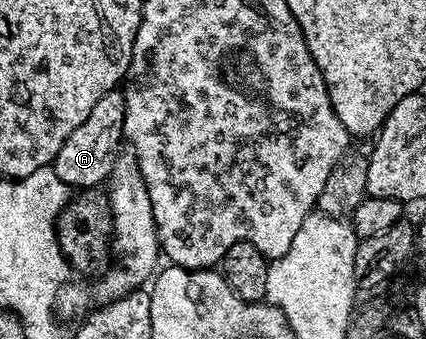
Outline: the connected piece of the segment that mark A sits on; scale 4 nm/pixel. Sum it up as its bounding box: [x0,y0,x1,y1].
[52,90,125,190]

